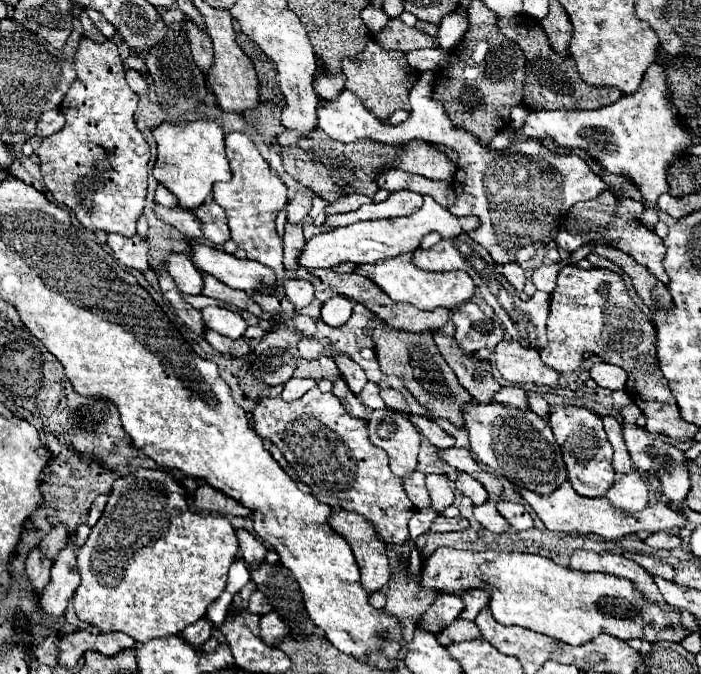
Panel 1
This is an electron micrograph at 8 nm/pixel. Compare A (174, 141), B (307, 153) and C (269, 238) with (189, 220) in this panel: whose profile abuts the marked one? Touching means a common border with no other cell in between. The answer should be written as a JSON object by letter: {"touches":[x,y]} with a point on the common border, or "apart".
{"A":{"touches":[185,209]},"B":"apart","C":"apart"}

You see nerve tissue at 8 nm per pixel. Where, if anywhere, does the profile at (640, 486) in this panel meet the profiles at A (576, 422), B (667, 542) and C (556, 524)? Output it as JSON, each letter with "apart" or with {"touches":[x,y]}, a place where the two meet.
{"A":{"touches":[611,484]},"B":"apart","C":{"touches":[626,509]}}

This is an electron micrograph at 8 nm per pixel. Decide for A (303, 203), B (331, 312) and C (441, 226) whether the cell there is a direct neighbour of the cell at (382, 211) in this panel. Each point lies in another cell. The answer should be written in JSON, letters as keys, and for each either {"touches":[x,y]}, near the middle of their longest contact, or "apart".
{"A":"apart","B":"apart","C":{"touches":[377,219]}}

